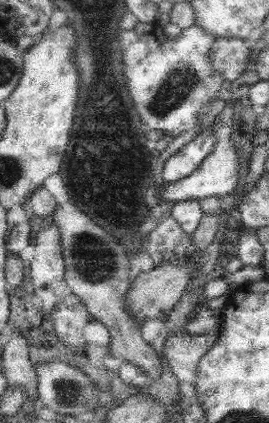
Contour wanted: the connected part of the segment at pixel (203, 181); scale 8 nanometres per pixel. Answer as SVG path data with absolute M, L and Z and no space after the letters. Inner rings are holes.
M230 135L229 141L219 141L215 150L207 160L192 175L183 179L163 183L159 189L159 194L164 201L173 201L175 203L181 201L203 200L205 198L215 197L220 199L225 195L235 193L235 189L239 187L239 177L241 177L241 161L239 161L239 150L233 144L233 137Z

